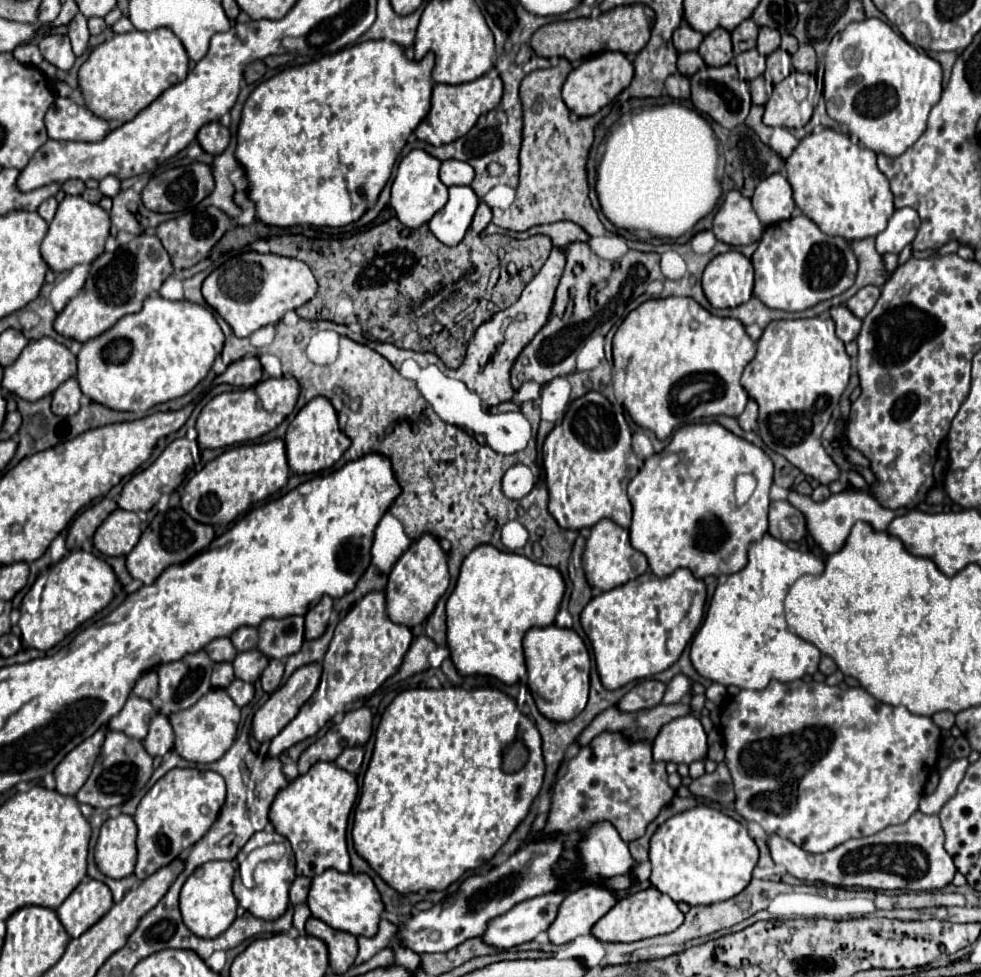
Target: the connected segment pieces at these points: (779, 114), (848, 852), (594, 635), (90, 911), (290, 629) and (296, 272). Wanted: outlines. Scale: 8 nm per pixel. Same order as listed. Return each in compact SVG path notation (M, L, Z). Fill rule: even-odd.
M792 71L781 83L775 85L769 101L765 103L763 123L769 127L801 129L812 117L813 105L807 101L807 98L809 94L815 92L814 76Z
M915 811L911 819L903 825L891 825L885 827L883 831L871 835L871 837L861 837L861 839L849 839L841 843L839 847L827 851L827 853L809 853L803 847L795 845L789 839L781 837L771 837L767 841L771 857L777 865L783 865L787 873L791 873L797 879L805 881L821 881L827 885L835 887L863 887L863 889L879 889L879 891L895 891L895 889L909 889L909 891L933 891L949 885L957 873L957 867L951 859L951 855L945 851L945 835L943 827L937 815L923 815L921 811Z
M677 569L667 577L657 577L647 571L625 585L619 585L607 593L601 593L599 597L593 597L581 613L581 625L591 641L603 687L613 691L635 679L647 679L655 673L669 669L681 657L683 649L699 629L705 613L705 601L705 583L701 579L695 579L687 569Z
M81 881L79 887L57 909L59 921L65 931L77 939L89 927L93 927L113 907L111 891L103 881Z
M285 617L285 619L265 619L259 629L257 649L273 659L289 657L297 653L303 645L303 617Z
M247 251L237 257L231 257L229 261L219 265L217 269L213 269L209 273L209 277L203 281L203 297L205 297L207 305L211 305L229 323L229 327L233 329L233 333L237 337L249 337L259 327L277 323L287 311L297 309L303 303L307 303L309 299L313 299L315 293L317 293L317 279L313 277L311 269L303 261L291 259L291 257L281 257L275 253L263 255L257 251Z

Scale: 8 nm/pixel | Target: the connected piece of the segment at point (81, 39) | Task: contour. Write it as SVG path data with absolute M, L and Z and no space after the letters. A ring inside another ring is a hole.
M77 13L71 23L67 25L69 27L69 39L71 39L71 45L73 45L73 53L75 55L81 55L85 49L87 49L87 41L89 41L89 29L87 29L87 17Z

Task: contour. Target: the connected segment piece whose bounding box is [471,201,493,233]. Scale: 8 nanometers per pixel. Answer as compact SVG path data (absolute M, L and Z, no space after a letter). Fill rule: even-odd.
M481 201L479 207L477 207L477 213L475 213L475 219L473 219L473 223L471 223L471 229L477 231L477 233L481 233L481 231L491 223L491 217L493 217L491 207L487 207L487 203Z

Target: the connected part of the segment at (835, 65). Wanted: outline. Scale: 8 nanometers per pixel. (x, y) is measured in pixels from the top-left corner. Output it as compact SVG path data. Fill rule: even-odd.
M863 19L849 23L847 29L841 31L827 47L823 97L827 103L829 117L845 125L849 133L863 147L875 153L885 153L889 157L899 157L925 131L927 115L933 109L933 105L937 105L941 99L941 89L943 89L941 81L943 81L943 71L935 59L909 45L903 39L903 35L899 35L899 31L887 25L885 21Z

